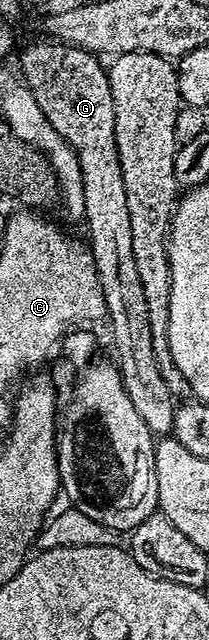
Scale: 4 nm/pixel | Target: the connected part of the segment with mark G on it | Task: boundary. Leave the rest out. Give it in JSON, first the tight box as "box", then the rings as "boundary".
{"box":[20,37,180,437],"boundary":[[[50,37],[39,38],[23,49],[20,75],[32,97],[36,97],[36,105],[40,105],[40,113],[44,113],[48,125],[52,125],[52,129],[64,137],[80,161],[84,220],[90,226],[88,244],[107,303],[110,331],[114,334],[113,358],[122,374],[122,384],[128,397],[132,397],[132,405],[136,405],[136,413],[144,417],[144,425],[148,425],[156,437],[166,437],[174,430],[173,421],[180,403],[168,390],[152,349],[152,329],[149,328],[144,285],[141,284],[132,255],[131,218],[117,155],[116,118],[107,68],[102,67],[103,60],[90,51]]]}

